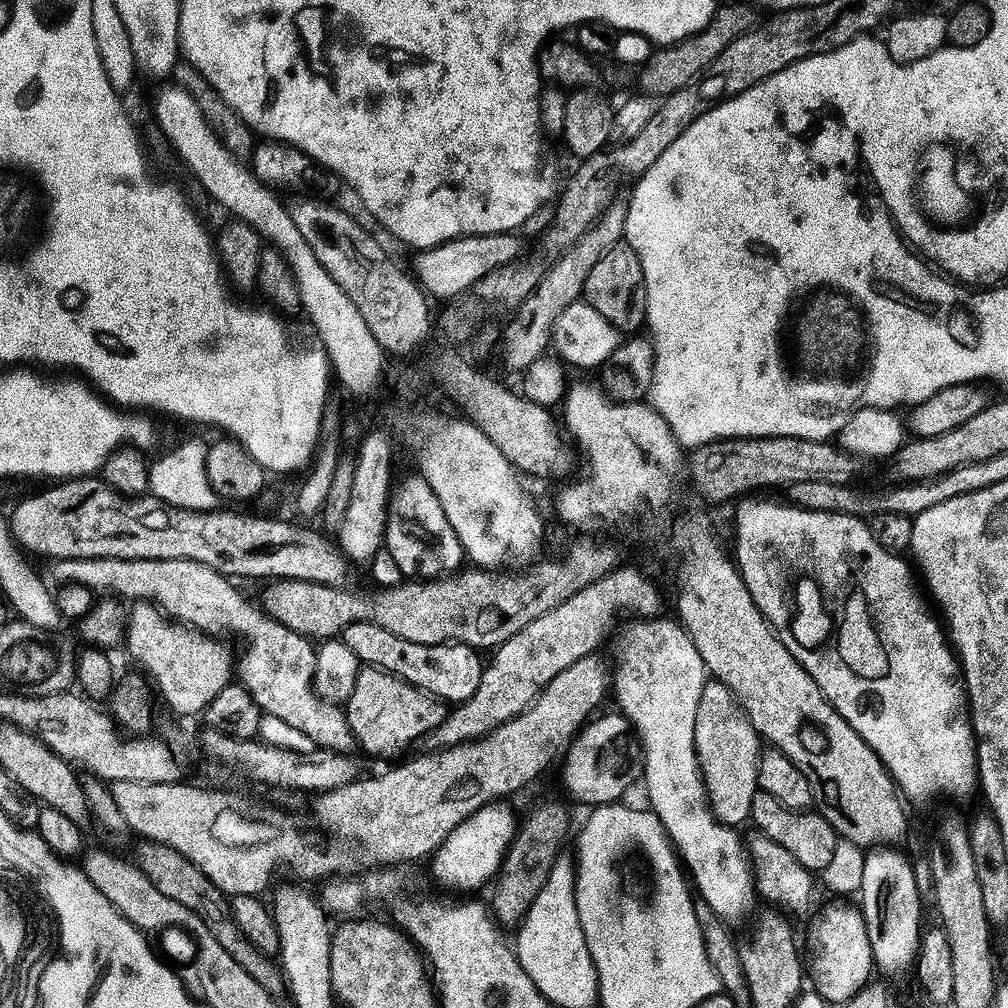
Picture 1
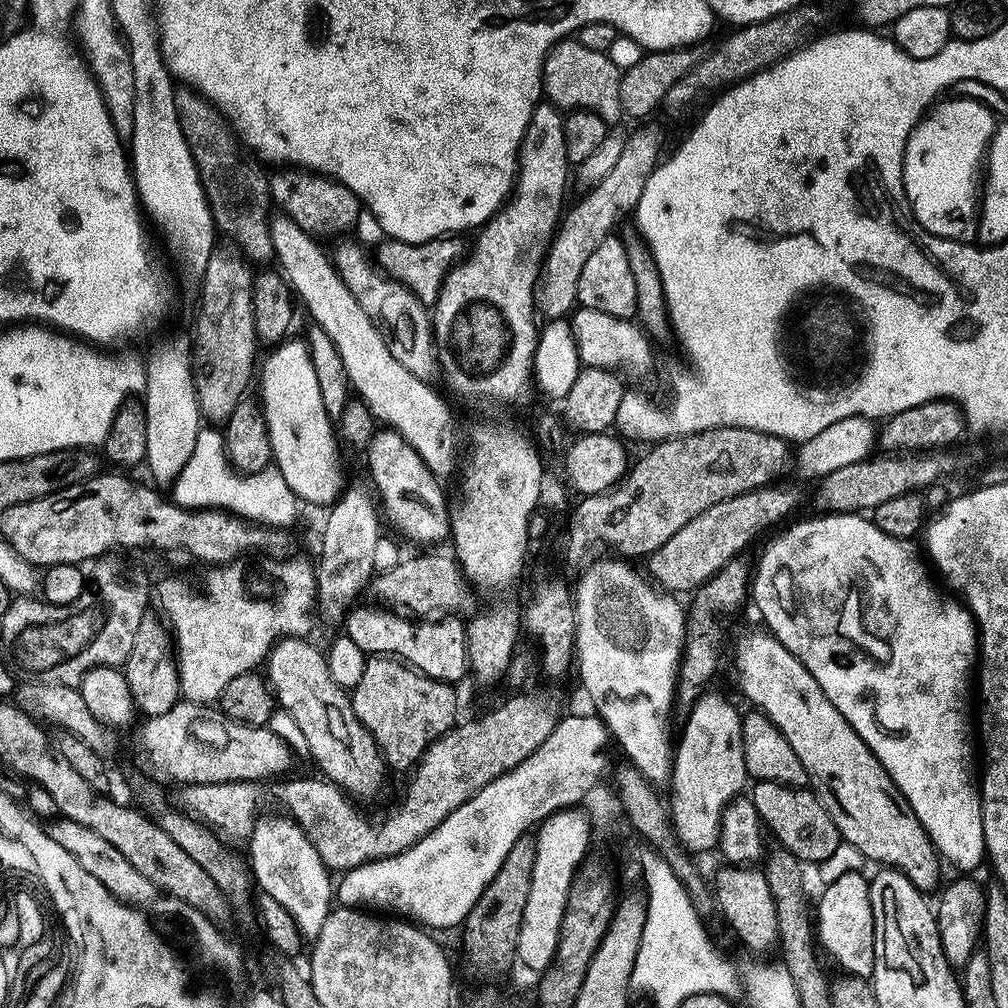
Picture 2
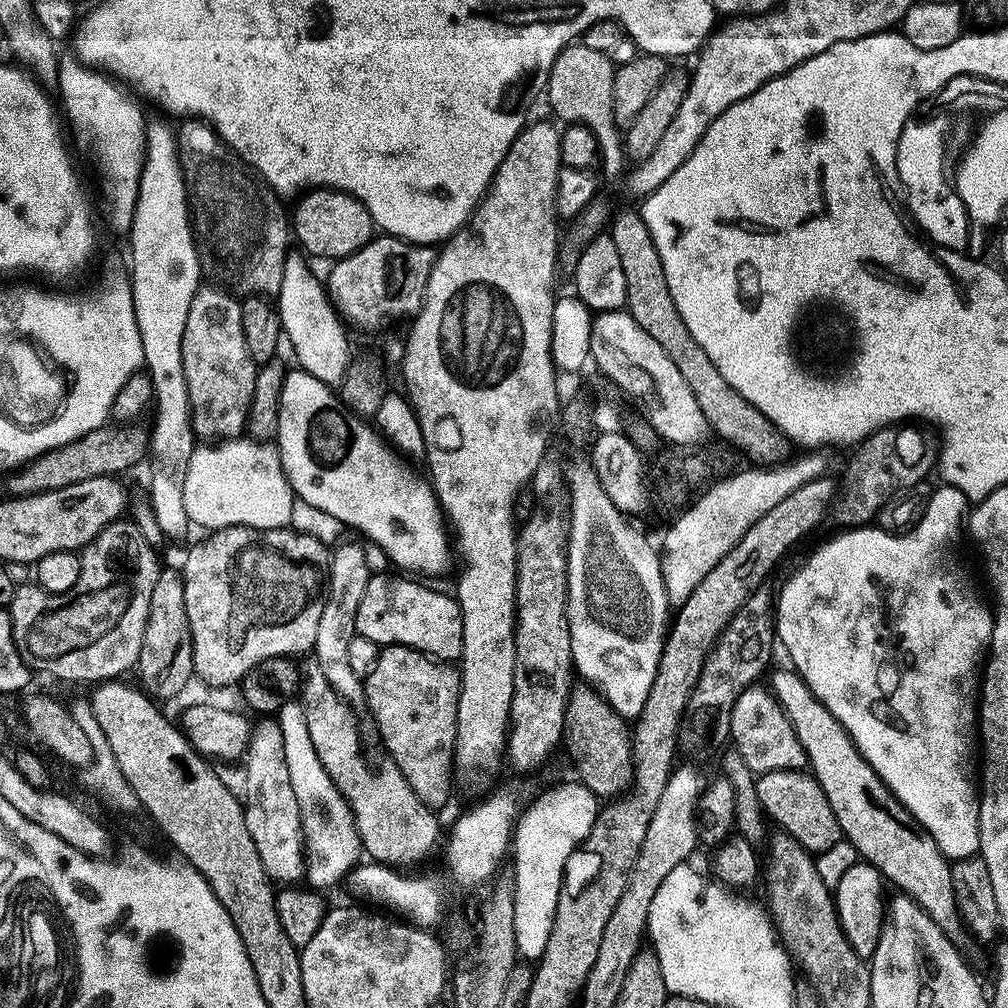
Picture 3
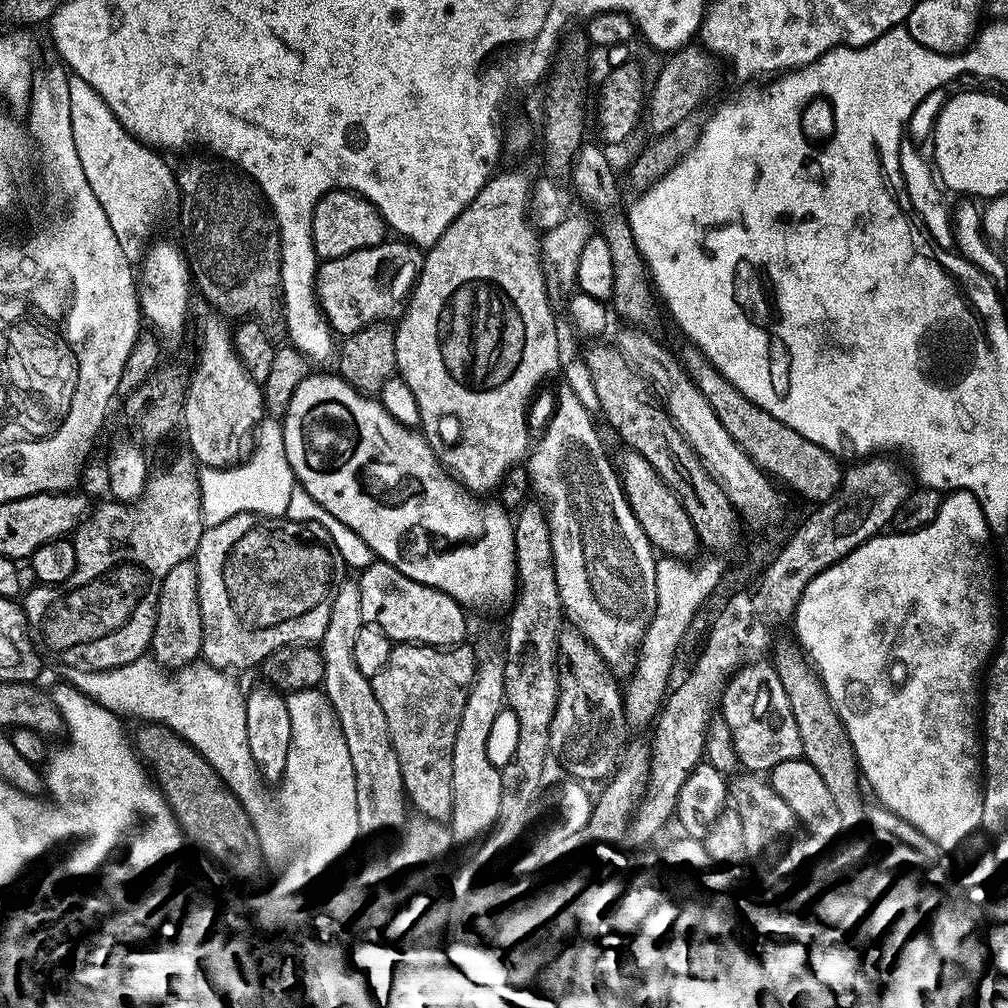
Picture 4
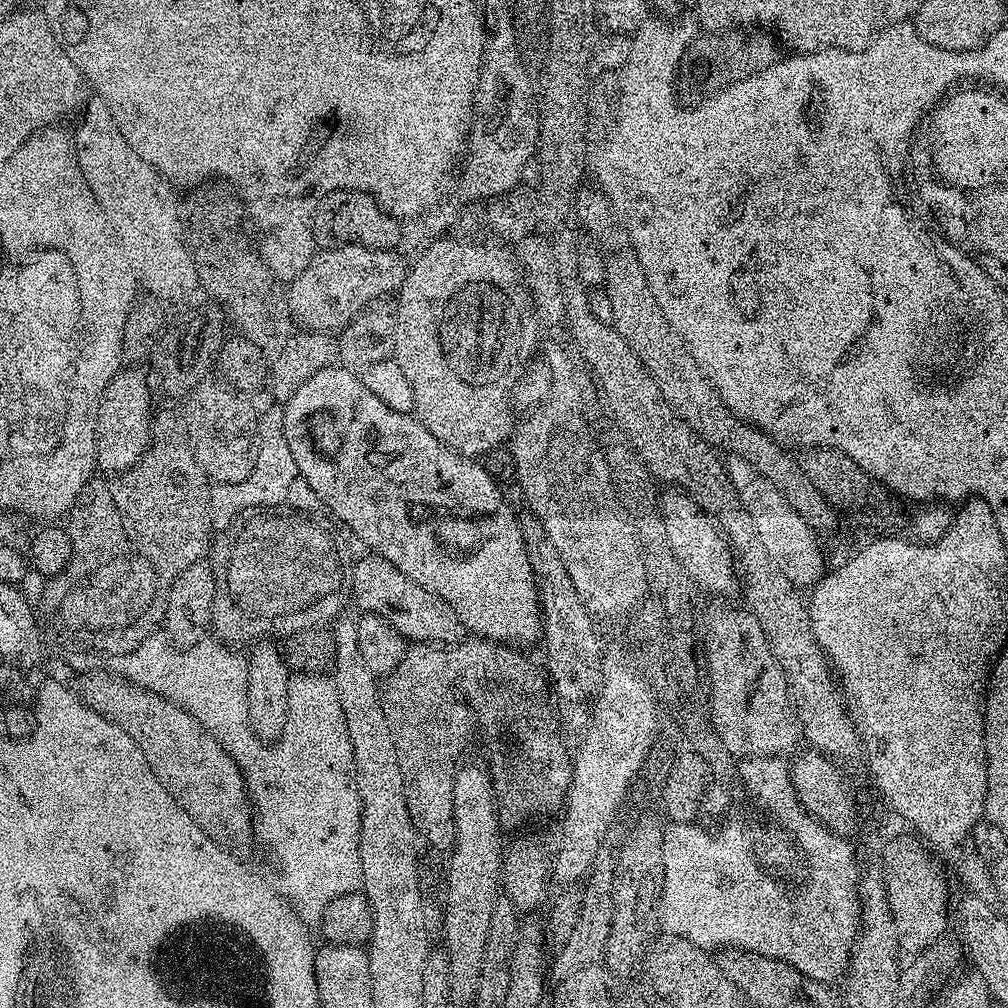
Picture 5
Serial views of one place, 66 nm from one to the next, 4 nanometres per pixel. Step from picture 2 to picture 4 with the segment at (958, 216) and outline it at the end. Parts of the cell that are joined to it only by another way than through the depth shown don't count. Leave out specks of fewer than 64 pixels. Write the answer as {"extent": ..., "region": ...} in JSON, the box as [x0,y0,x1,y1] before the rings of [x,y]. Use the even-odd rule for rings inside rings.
{"extent":[896,84,954,244],"region":[[[942,84],[932,88],[910,112],[910,116],[902,122],[898,150],[896,150],[896,172],[898,180],[902,180],[902,186],[908,186],[910,196],[914,196],[916,206],[926,216],[932,232],[942,244],[954,244],[950,242],[950,226],[948,226],[948,214],[944,200],[940,198],[938,190],[934,190],[936,182],[942,182],[942,168],[938,160],[938,130],[942,122]]]}

